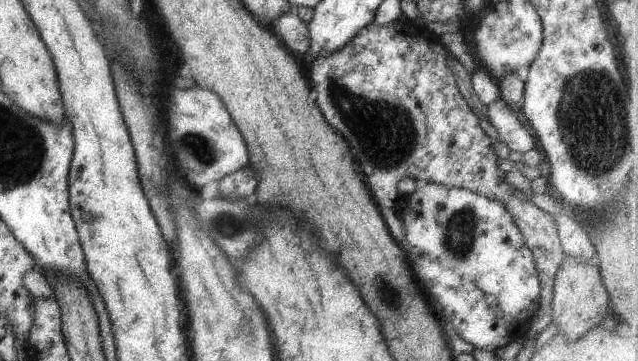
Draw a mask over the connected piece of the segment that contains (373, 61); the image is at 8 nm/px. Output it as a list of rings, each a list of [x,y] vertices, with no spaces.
[[[402,18],[392,20],[386,24],[377,24],[376,22],[371,21],[368,24],[365,24],[359,31],[356,31],[355,35],[353,35],[353,37],[347,41],[343,47],[333,51],[333,53],[330,53],[330,55],[319,56],[310,63],[308,70],[309,79],[311,79],[311,83],[313,83],[312,97],[315,97],[315,103],[317,103],[317,107],[322,113],[322,116],[325,118],[325,121],[329,123],[329,125],[333,127],[335,131],[338,131],[338,133],[341,133],[341,135],[347,139],[351,155],[353,155],[355,161],[361,165],[360,170],[362,171],[363,179],[365,183],[367,183],[367,187],[371,189],[373,197],[377,199],[375,203],[377,203],[381,209],[383,209],[383,207],[392,208],[398,195],[396,189],[397,182],[400,179],[403,179],[403,177],[409,177],[419,182],[423,181],[423,183],[433,182],[447,187],[463,188],[479,194],[480,196],[488,197],[490,200],[498,201],[505,206],[505,209],[509,212],[509,215],[512,215],[512,218],[517,223],[525,245],[532,253],[538,273],[540,283],[540,304],[538,310],[534,313],[533,317],[531,317],[531,323],[526,332],[526,334],[529,334],[530,337],[535,337],[535,334],[539,334],[552,321],[552,307],[550,303],[553,295],[552,287],[554,284],[554,275],[560,261],[564,257],[561,246],[559,246],[559,238],[557,238],[557,226],[554,219],[555,215],[547,213],[540,207],[533,205],[533,203],[531,203],[529,200],[526,200],[526,197],[521,190],[513,188],[513,186],[506,184],[503,180],[505,173],[501,172],[501,170],[497,168],[498,157],[496,156],[495,152],[493,152],[493,147],[491,146],[492,141],[487,135],[485,135],[483,130],[481,130],[478,117],[471,112],[471,109],[467,105],[467,102],[465,102],[463,96],[461,96],[461,93],[455,84],[453,71],[451,71],[451,67],[449,66],[451,61],[448,59],[448,52],[449,51],[446,49],[446,47],[440,42],[439,37],[431,32],[431,30],[428,30],[425,25],[419,25],[415,22],[409,21],[408,19]]]

